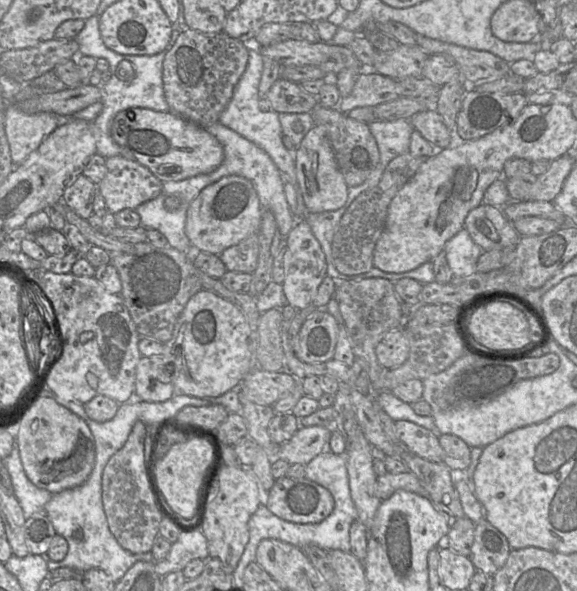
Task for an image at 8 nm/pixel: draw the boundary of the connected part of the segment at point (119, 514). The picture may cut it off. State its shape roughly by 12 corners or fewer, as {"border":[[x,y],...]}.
{"border":[[137,421],[102,473],[119,545],[151,551],[162,520],[147,481]]}

